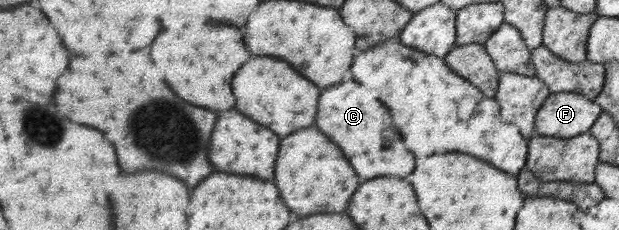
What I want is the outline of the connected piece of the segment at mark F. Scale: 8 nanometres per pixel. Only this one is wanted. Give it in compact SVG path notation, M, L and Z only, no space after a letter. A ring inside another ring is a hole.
M550 93L537 110L534 134L561 139L581 135L587 132L600 113L601 108L594 101L579 94Z

